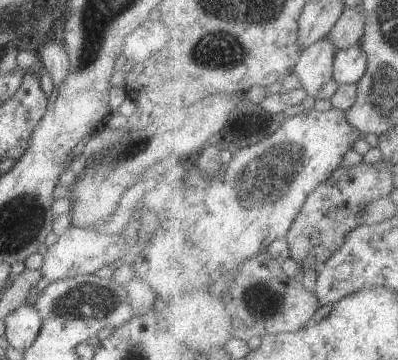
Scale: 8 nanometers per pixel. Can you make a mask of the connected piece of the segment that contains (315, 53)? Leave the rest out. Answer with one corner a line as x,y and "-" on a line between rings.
322,38
303,53
295,68
295,78
301,80
315,98
317,94
321,96
323,86
334,79
339,49
333,39

